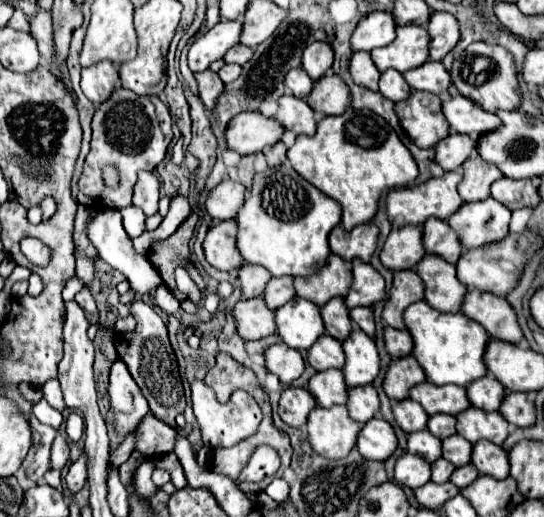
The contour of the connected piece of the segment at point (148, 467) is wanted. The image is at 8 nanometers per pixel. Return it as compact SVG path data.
M151 460L143 462L137 470L135 470L135 478L133 478L133 484L135 484L135 492L139 492L139 496L143 500L151 500L151 496L157 492L157 488L153 486L153 480L151 480L151 474L155 470L155 464Z

